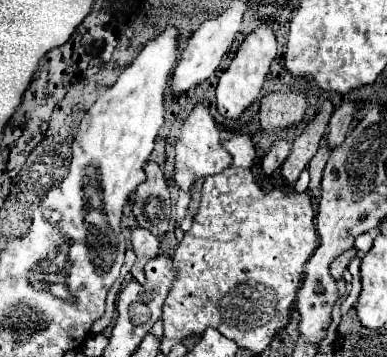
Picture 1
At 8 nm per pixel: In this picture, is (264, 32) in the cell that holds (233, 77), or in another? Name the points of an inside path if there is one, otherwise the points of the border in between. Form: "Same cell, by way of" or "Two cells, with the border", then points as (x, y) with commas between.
Same cell, by way of (262, 49)

